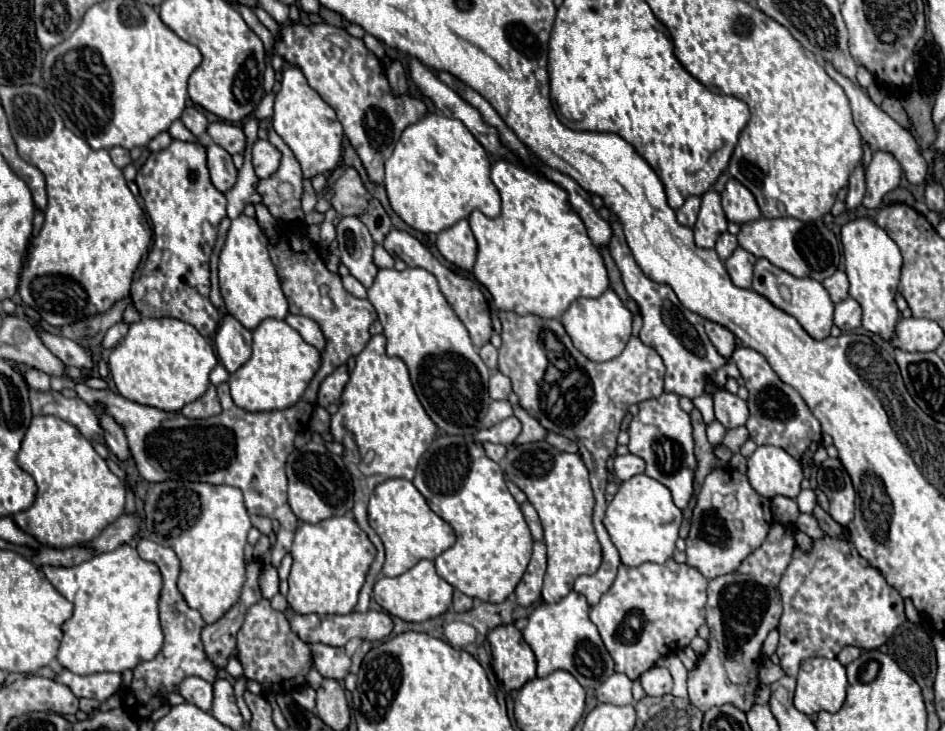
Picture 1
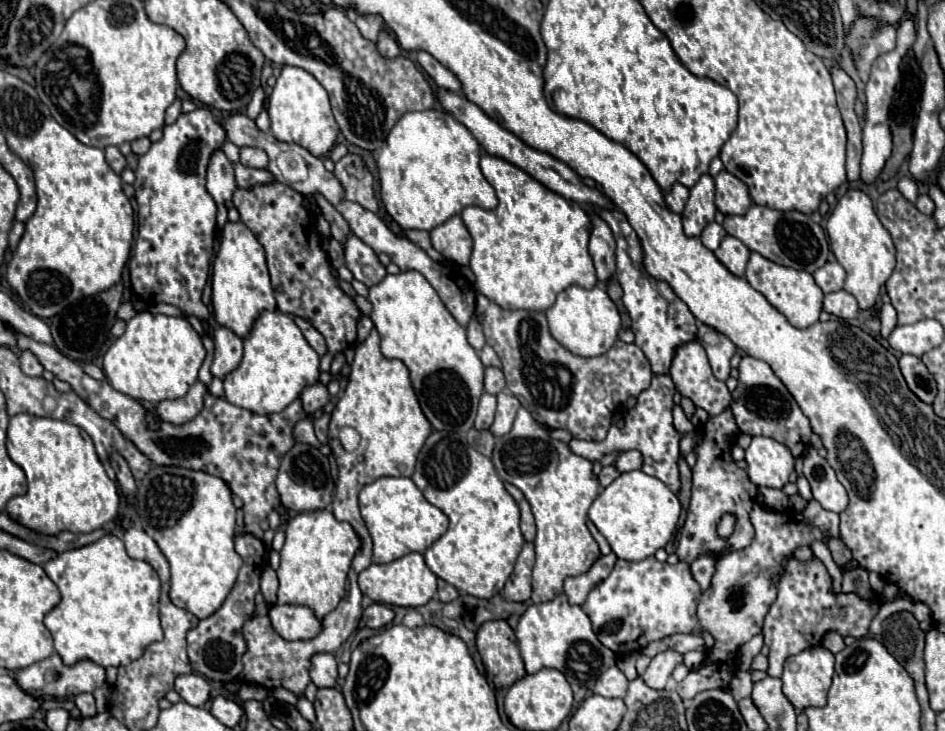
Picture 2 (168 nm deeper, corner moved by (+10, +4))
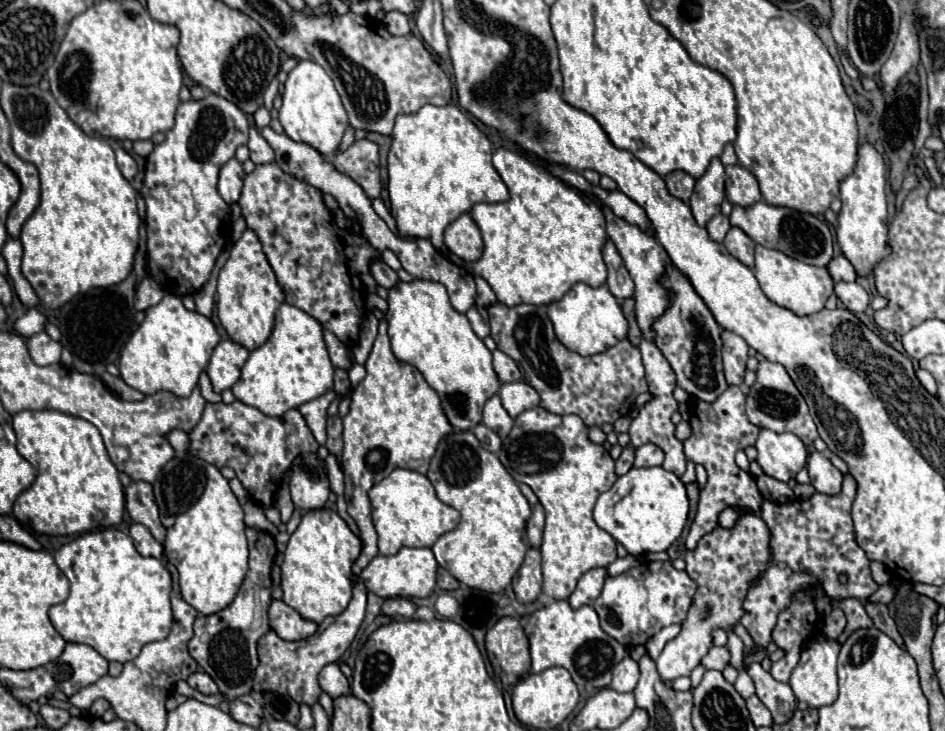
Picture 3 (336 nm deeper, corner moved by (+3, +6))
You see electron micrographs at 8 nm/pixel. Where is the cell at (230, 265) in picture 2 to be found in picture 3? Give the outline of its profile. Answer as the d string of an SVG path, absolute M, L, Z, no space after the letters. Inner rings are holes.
M246 228L238 242L232 246L230 258L218 276L218 320L234 342L242 344L248 350L254 350L264 344L264 340L268 340L274 326L274 314L282 302L284 292L276 282L272 266L268 264L268 258L262 250L262 242L254 230Z

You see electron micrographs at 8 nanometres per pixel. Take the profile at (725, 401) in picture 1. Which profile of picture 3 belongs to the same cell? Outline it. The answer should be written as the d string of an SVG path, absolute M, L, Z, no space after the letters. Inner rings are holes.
M674 266L668 268L662 282L666 288L674 292L674 302L668 308L668 312L654 324L656 346L662 350L662 354L674 368L680 388L684 388L690 396L698 400L714 402L718 396L722 396L728 390L728 382L724 380L724 372L722 372L722 356L720 356L722 328L716 324L714 316L700 300L692 284Z

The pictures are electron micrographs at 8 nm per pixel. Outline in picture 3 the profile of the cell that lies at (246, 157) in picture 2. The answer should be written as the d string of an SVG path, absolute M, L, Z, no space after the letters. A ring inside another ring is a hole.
M256 128L250 130L248 148L250 148L250 160L252 160L254 164L268 164L268 162L274 162L274 152L272 152L270 144L256 132Z

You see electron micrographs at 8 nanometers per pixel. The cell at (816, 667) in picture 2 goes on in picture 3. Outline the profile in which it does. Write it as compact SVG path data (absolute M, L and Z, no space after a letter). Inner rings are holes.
M814 640L802 650L800 662L788 684L794 696L810 708L828 706L838 696L836 660L840 646L838 640Z

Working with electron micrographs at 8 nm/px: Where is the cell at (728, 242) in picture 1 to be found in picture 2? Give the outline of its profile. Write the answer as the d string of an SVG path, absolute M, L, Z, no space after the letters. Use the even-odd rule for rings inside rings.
M711 222L711 224L705 226L705 230L701 232L701 242L703 242L709 250L717 250L719 244L721 244L721 240L723 240L723 236L725 236L723 226L717 224L717 222Z

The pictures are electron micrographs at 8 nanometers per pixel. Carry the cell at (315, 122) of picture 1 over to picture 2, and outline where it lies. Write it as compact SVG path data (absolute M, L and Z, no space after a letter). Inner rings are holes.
M283 66L269 102L271 132L277 140L299 144L307 148L313 156L325 156L335 146L339 126L333 118L327 90L303 68Z

